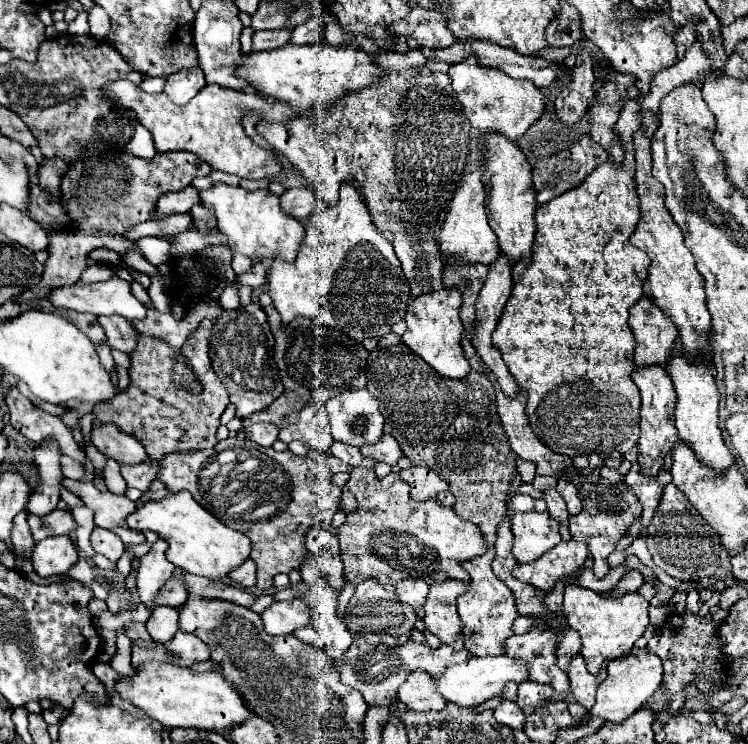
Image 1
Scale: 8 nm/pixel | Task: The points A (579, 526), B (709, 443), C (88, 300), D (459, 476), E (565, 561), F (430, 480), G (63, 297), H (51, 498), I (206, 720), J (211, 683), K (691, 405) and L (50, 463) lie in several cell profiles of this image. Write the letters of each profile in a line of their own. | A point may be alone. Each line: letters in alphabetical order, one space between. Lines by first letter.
A
B K
C G
D
E
F
H L
I J

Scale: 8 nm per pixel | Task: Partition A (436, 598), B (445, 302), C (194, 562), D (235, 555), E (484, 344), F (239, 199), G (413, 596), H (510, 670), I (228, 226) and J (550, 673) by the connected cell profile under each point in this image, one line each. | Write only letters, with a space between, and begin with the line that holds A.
A
B
C D
E
F I
G
H
J

